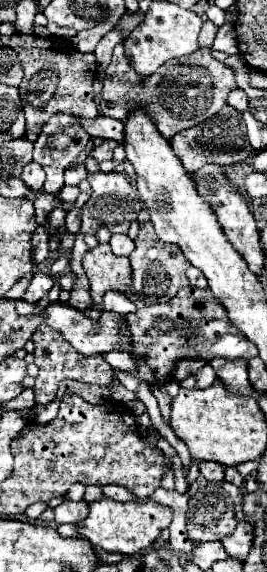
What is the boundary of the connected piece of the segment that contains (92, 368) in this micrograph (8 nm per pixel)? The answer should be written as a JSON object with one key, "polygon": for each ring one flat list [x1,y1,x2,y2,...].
{"polygon":[[40,325,36,327,32,341,36,345,34,351,34,363,38,365,40,373,36,377,36,385,34,385,34,401,36,405,46,405,50,401,56,399,56,389,60,385,60,381,64,379,74,379,74,381,82,381,82,383,92,383,92,385,109,386,112,383,112,375,114,369,106,363,104,355,82,355,78,353,64,337,58,329,50,327,50,325]]}

